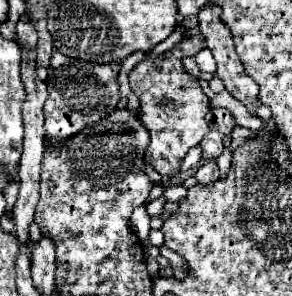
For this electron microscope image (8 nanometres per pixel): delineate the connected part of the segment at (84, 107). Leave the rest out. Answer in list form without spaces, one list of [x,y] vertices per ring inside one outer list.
[[[54,51],[52,61],[48,67],[48,99],[44,103],[44,117],[46,117],[46,139],[50,145],[62,145],[74,133],[84,127],[98,123],[102,117],[110,115],[120,97],[118,77],[120,63],[84,63],[80,59],[68,59],[66,55]]]

